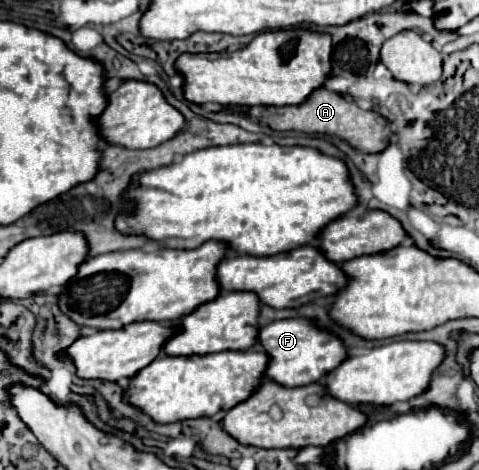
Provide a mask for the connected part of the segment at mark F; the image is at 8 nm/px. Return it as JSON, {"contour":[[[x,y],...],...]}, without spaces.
{"contour":[[[308,319],[272,321],[260,329],[258,341],[268,355],[264,377],[274,379],[284,387],[300,387],[320,381],[320,375],[324,375],[324,371],[332,371],[332,367],[336,367],[336,363],[340,363],[346,355],[346,349],[338,337],[314,327]]]}

